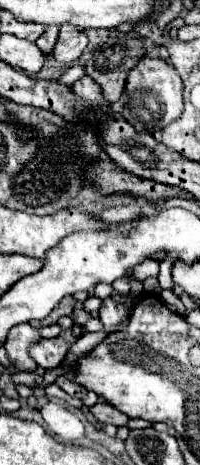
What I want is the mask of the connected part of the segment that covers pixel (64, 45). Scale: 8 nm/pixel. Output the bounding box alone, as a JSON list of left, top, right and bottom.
[53,24,89,64]

